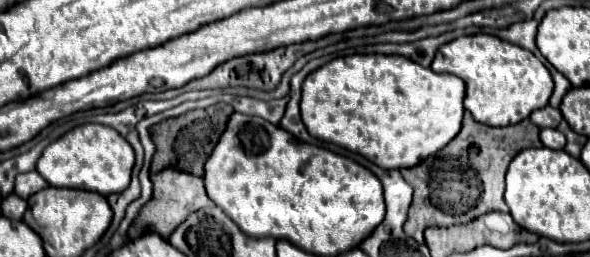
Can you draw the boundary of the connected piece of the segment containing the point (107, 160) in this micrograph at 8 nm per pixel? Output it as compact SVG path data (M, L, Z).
M87 123L67 131L57 141L49 143L43 155L39 157L37 171L53 187L77 187L77 189L91 189L101 195L111 195L115 191L127 189L133 165L135 165L135 151L123 135L119 135L113 127Z

